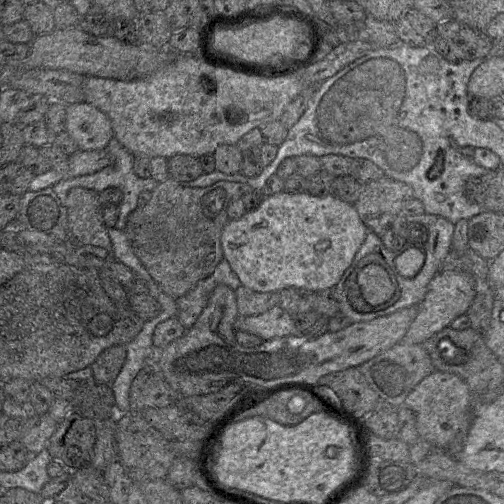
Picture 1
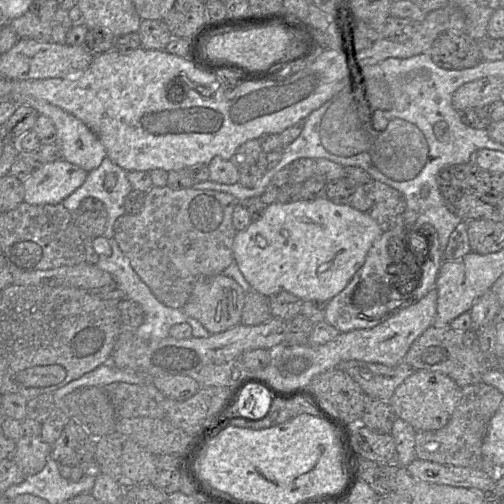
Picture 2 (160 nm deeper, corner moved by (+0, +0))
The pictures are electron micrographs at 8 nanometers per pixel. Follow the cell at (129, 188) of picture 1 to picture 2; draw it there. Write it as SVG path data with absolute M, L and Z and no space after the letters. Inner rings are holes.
M106 156L97 168L88 172L85 182L65 198L62 205L70 212L77 213L85 198L102 201L108 216L103 236L111 239L115 221L126 214L125 199L132 190L127 171Z

